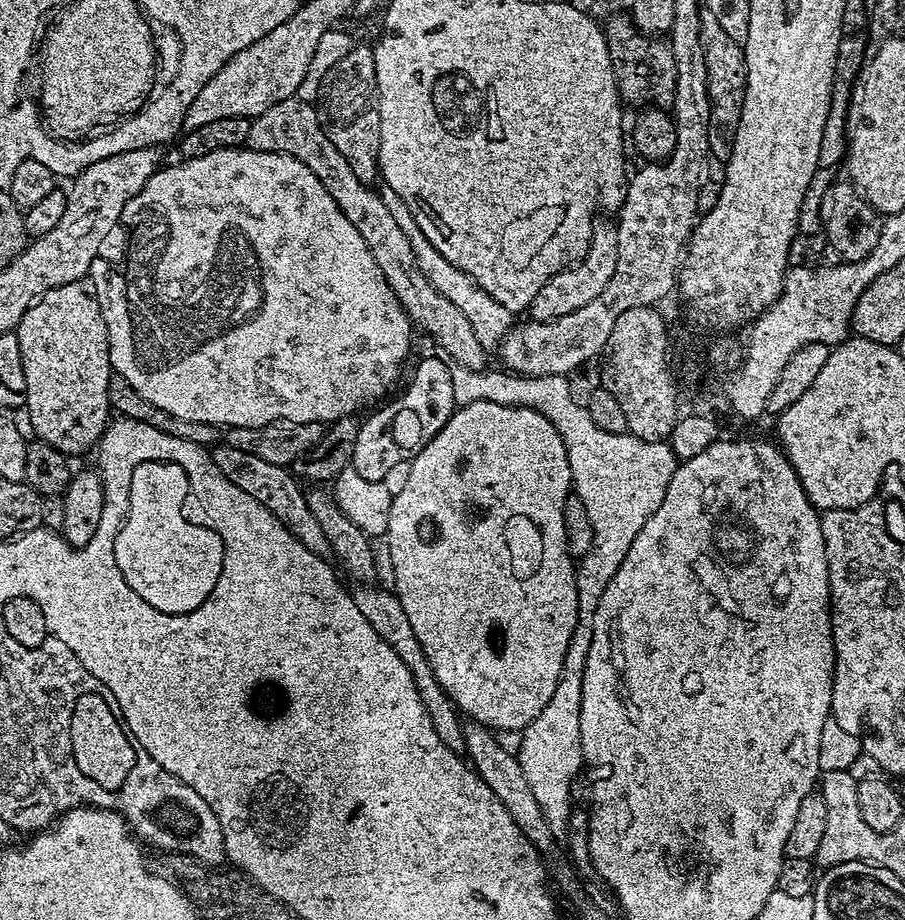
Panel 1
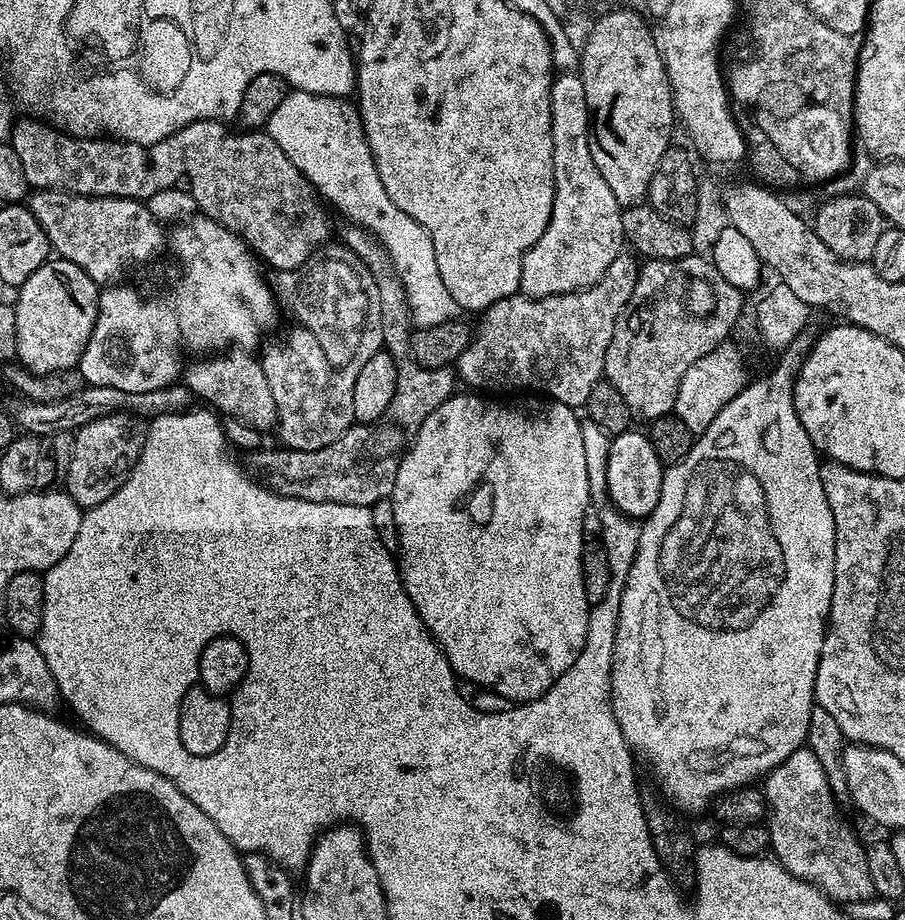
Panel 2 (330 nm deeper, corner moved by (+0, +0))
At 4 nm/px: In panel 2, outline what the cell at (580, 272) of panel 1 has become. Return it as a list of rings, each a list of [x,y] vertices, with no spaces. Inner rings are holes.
[[[568,70],[557,75],[550,90],[550,138],[552,139],[552,157],[554,158],[554,202],[550,220],[538,242],[530,246],[520,259],[520,292],[532,300],[541,300],[547,296],[561,296],[567,292],[579,292],[596,284],[606,274],[610,262],[621,255],[626,241],[620,217],[622,205],[614,198],[606,178],[598,170],[590,154],[590,121],[586,106],[586,90],[582,90],[582,78],[575,71]]]

